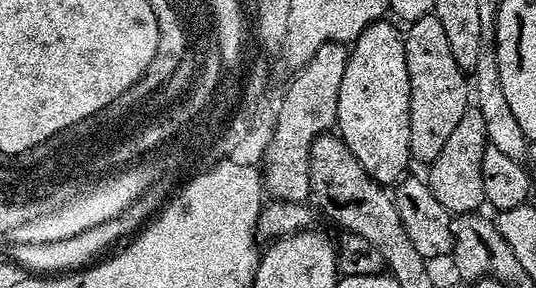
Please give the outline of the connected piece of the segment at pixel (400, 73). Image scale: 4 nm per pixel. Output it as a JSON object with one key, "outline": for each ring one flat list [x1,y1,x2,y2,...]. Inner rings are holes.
{"outline":[[390,19,371,21,370,26,349,46,350,58,348,59,348,67,344,67,344,80,340,83,338,119,336,122,336,129,342,138,342,142,346,144,348,151,352,151,352,155,356,155,356,159,360,159,360,167,364,167,364,171,368,171,368,175,372,180,387,187,393,186,407,176,409,169,406,168,412,165,410,144,408,143,408,131,410,130,410,84,408,83,408,63,406,62,406,39,403,30,401,28,398,30,397,27,399,28]]}

